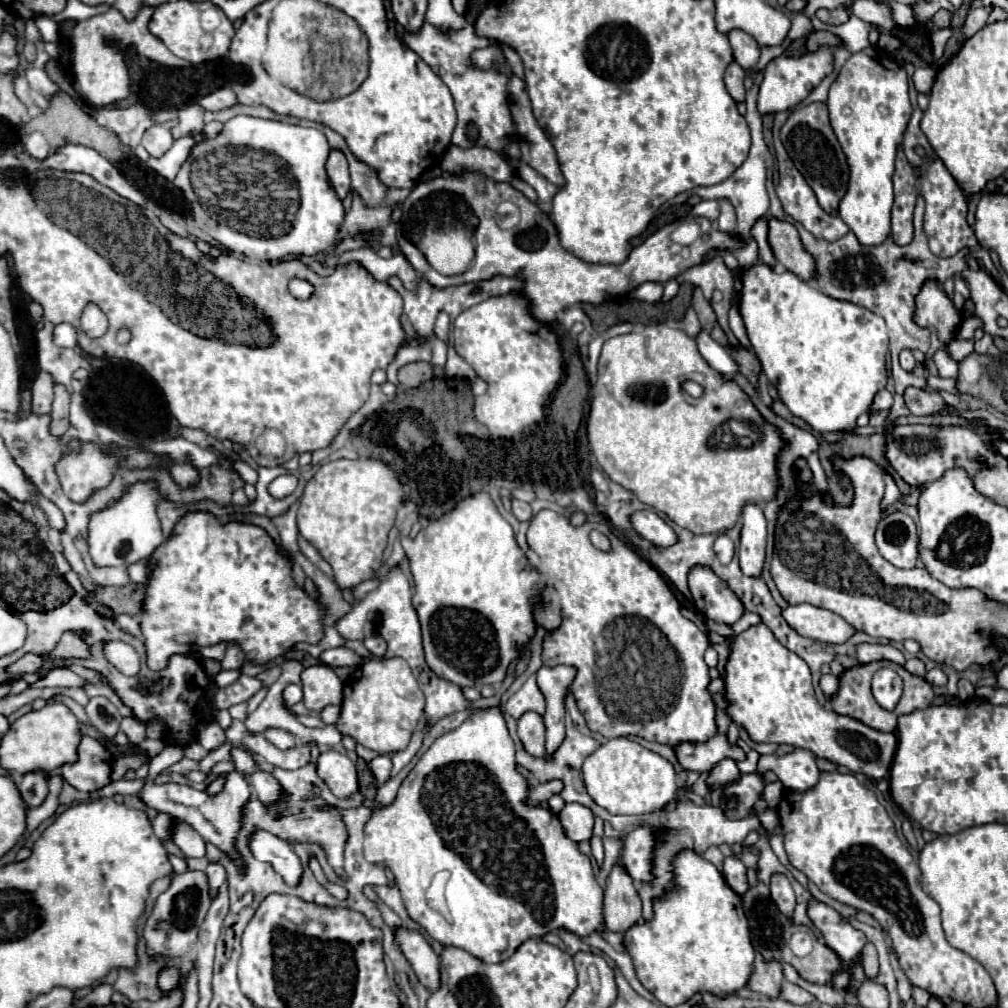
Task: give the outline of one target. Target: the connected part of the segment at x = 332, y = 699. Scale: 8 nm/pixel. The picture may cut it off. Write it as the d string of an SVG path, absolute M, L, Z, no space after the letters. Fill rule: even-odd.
M313 665L305 667L301 673L303 685L303 703L311 711L321 711L327 705L341 703L341 681L329 665Z

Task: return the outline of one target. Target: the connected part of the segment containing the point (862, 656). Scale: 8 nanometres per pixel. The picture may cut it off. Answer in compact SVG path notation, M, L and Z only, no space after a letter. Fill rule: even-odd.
M863 643L863 645L857 647L857 661L861 665L881 661L881 659L887 659L887 661L893 661L893 663L899 663L899 665L905 663L903 653L899 649L895 649L893 645L869 645L869 643Z

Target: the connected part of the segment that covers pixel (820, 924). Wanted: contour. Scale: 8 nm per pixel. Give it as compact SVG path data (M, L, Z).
M815 899L809 903L809 917L815 923L815 927L823 933L825 945L833 949L841 961L841 971L835 973L829 979L829 983L835 989L849 989L851 985L849 967L859 959L861 949L867 943L867 937L855 927L851 927L837 911Z

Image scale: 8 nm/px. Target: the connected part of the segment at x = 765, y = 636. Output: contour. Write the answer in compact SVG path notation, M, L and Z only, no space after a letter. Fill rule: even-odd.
M765 623L749 627L735 637L725 663L723 683L727 715L733 723L743 727L755 743L785 743L797 749L809 749L815 757L843 765L853 773L871 779L887 777L897 751L895 733L871 729L853 717L841 717L841 713L825 709L815 697L811 671L805 661L785 649L785 645L769 633Z

